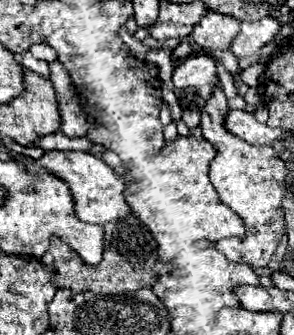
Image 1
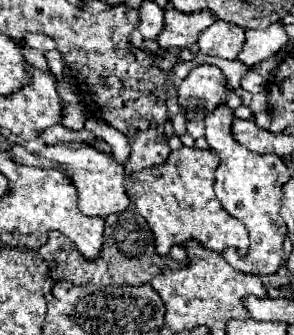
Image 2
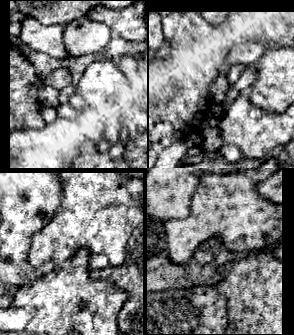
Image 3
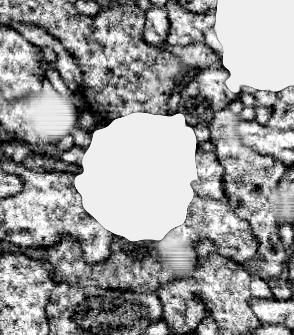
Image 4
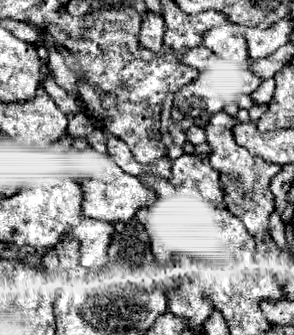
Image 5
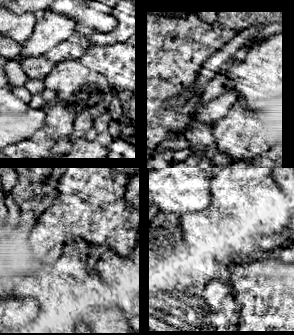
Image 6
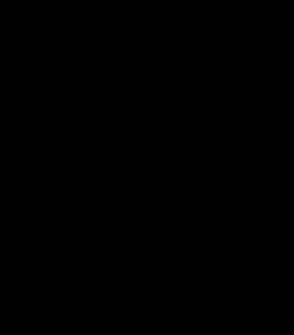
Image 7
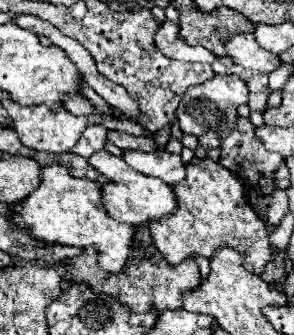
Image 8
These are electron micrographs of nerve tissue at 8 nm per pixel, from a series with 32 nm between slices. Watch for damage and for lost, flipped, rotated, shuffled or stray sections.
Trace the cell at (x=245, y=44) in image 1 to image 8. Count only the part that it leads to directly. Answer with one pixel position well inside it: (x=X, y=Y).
(x=276, y=39)

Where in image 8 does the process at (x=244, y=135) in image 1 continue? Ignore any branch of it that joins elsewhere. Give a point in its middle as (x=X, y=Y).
(x=291, y=142)

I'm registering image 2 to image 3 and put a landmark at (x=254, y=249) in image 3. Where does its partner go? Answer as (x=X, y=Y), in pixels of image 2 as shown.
(x=18, y=246)

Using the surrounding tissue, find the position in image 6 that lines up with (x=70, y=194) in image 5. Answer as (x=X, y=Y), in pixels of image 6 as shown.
(x=226, y=186)

